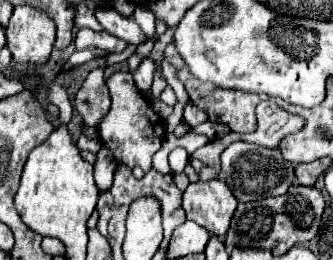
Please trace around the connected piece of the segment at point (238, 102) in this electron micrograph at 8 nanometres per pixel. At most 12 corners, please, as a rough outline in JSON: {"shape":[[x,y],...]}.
{"shape":[[174,50],[168,62],[192,104],[234,132],[254,132],[264,94],[198,82]]}

